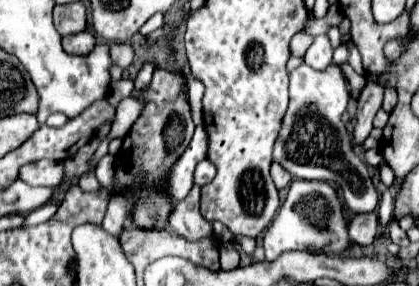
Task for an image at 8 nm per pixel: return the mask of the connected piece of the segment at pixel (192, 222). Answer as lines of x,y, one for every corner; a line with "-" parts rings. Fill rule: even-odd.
193,186
187,198
173,206
169,216
171,228
189,242
199,242
201,238
213,236
211,222
207,222
199,212
199,190
199,186

